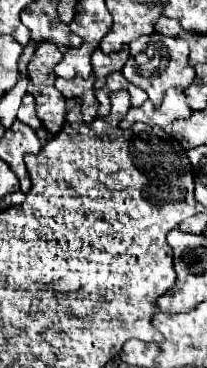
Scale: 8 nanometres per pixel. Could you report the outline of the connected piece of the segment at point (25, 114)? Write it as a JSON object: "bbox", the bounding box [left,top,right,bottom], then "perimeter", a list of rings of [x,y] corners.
{"bbox":[17,94,41,130],"perimeter":[[[25,94],[23,96],[23,104],[21,104],[19,112],[17,112],[17,120],[21,120],[23,124],[27,124],[33,130],[41,128],[39,118],[37,118],[37,112],[35,112],[35,100],[33,100],[31,94]]]}

